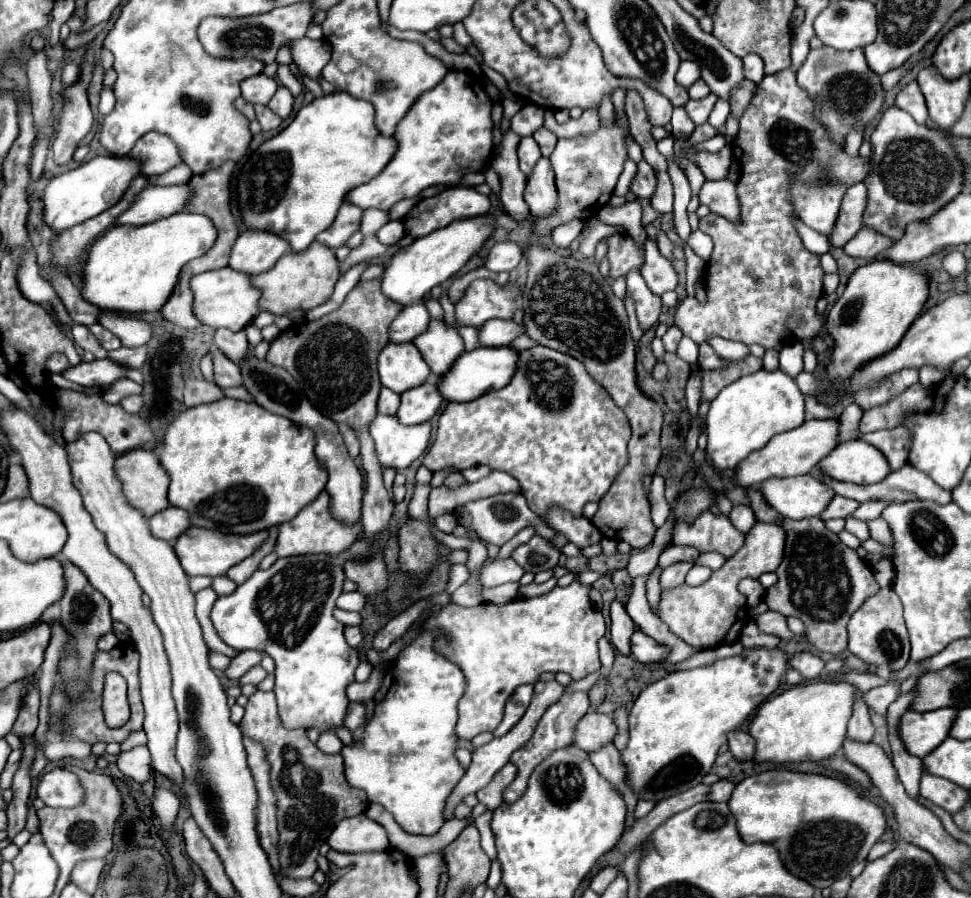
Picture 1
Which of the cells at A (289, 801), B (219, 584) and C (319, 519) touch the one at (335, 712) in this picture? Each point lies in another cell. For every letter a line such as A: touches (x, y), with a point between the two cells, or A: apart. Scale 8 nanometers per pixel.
A: touches (279, 717)
B: touches (229, 593)
C: touches (310, 554)

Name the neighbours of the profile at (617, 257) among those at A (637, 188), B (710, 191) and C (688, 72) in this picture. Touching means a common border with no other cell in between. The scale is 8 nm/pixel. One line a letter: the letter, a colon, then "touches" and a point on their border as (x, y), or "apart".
A: apart
B: apart
C: apart

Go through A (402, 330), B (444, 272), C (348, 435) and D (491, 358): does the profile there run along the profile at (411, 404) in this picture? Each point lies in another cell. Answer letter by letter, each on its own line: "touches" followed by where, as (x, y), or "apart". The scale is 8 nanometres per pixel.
A: apart
B: apart
C: apart
D: touches (437, 389)

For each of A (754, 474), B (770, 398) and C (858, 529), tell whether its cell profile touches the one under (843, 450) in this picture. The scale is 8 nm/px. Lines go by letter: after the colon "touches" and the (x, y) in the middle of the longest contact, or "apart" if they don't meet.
A: touches (827, 455)
B: apart
C: apart

